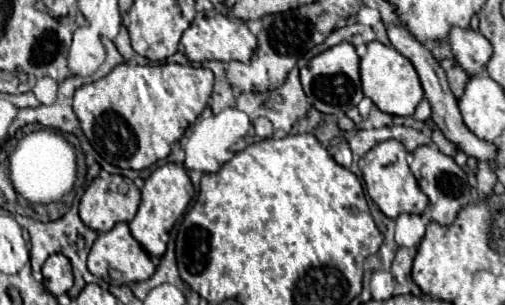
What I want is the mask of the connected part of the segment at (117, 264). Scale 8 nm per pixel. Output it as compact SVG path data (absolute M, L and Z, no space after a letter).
M117 224L109 232L101 232L89 252L87 268L91 274L103 278L111 286L121 286L121 284L135 284L151 278L155 272L155 266L151 262L151 256L143 250L143 246L131 236L127 224Z

